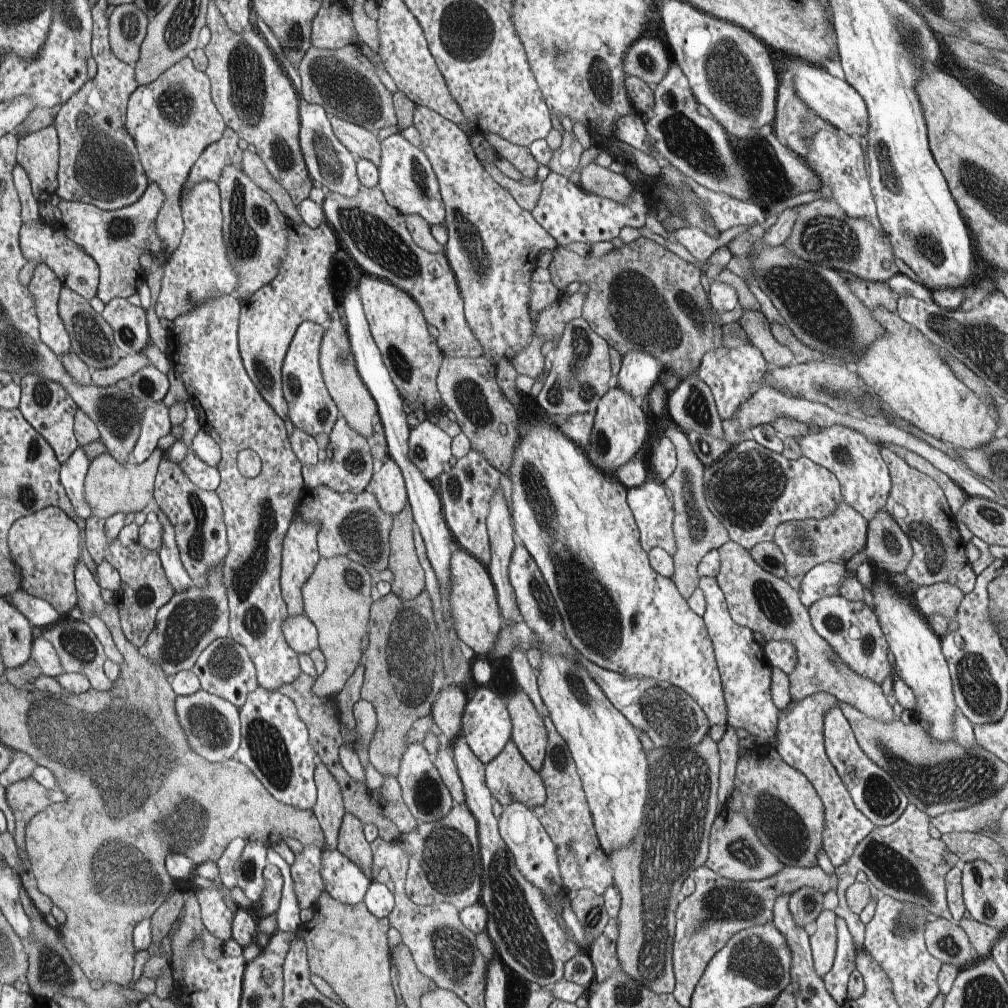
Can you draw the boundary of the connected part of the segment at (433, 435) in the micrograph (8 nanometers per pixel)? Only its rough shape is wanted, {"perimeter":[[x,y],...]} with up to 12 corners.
{"perimeter":[[426,420],[409,434],[409,457],[429,480],[452,458],[452,438]]}

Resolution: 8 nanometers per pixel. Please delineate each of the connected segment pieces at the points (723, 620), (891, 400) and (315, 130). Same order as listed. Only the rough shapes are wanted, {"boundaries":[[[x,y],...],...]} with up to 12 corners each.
{"boundaries":[[[702,577],[727,725],[756,746],[776,735],[772,665],[736,624],[716,577]],[[917,328],[885,334],[854,369],[896,414],[956,450],[998,422]],[[300,98],[300,146],[310,176],[352,198],[358,155],[322,105]]]}

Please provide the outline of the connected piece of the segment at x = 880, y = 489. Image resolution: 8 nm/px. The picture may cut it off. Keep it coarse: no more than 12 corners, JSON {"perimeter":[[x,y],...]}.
{"perimeter":[[843,426],[798,438],[868,522],[891,474],[880,444]]}

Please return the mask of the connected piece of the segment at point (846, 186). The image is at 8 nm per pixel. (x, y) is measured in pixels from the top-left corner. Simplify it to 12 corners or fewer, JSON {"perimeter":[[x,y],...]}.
{"perimeter":[[820,129],[806,159],[851,219],[882,232],[863,140]]}

